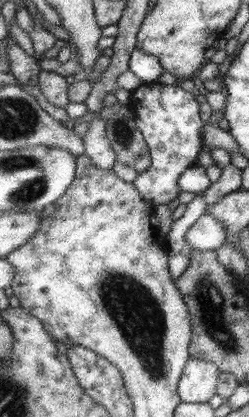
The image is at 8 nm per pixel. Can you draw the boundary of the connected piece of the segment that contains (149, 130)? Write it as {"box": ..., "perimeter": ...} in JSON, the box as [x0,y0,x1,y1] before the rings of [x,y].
{"box":[128,81,203,205],"perimeter":[[[155,81],[149,82],[149,85],[142,83],[131,91],[128,105],[132,113],[137,116],[138,129],[141,130],[144,142],[151,153],[151,162],[147,169],[137,175],[132,182],[145,201],[157,205],[168,204],[179,194],[176,179],[185,169],[197,164],[197,155],[201,151],[200,127],[203,123],[199,121],[197,115],[197,101],[193,99],[191,92],[183,91],[181,86],[159,85],[159,82]]]}

